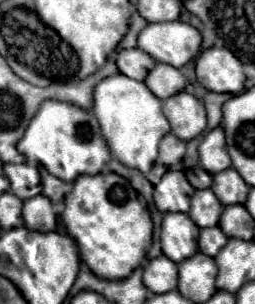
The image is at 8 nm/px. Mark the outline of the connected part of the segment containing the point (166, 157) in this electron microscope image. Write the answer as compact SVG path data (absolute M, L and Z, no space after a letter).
M167 134L159 144L159 162L165 166L173 166L181 162L185 156L185 142L173 134Z

